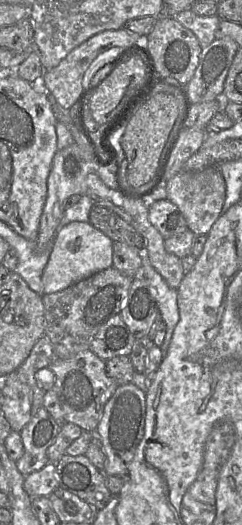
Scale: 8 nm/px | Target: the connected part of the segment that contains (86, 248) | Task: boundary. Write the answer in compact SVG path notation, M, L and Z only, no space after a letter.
M71 222L55 234L52 252L42 274L43 292L61 291L110 267L113 267L113 241L89 222Z

